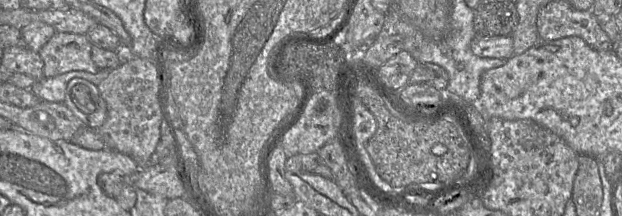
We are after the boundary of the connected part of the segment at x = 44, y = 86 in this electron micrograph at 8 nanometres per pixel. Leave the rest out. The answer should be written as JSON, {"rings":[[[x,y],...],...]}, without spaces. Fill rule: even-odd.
{"rings":[[[101,69],[96,74],[85,71],[70,71],[52,78],[43,78],[35,82],[30,90],[41,100],[63,103],[68,83],[74,78],[82,78],[98,86],[114,69]]]}

